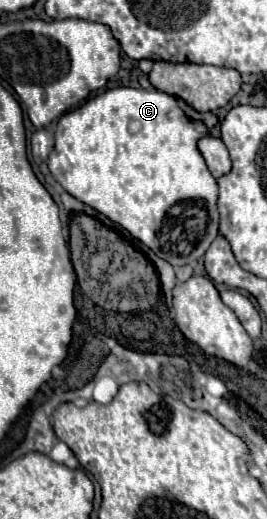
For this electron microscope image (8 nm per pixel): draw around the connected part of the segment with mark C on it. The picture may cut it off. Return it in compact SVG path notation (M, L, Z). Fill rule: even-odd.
M111 88L63 114L55 130L55 148L47 160L55 180L77 200L121 224L173 266L199 260L219 232L217 180L211 176L197 142L217 124L217 114L197 112L181 98L161 90Z

